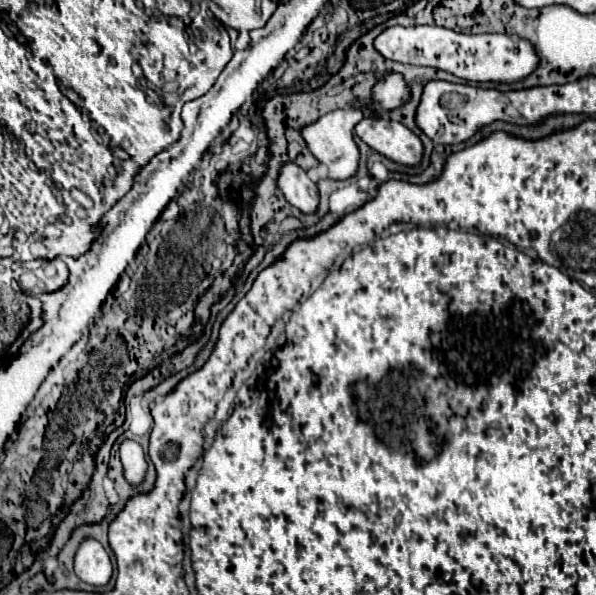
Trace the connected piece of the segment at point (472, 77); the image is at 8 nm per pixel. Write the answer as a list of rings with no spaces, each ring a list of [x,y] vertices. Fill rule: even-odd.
[[[416,25],[416,27],[388,27],[374,39],[376,51],[386,59],[410,65],[428,65],[454,73],[456,77],[468,81],[496,81],[514,83],[530,75],[538,67],[538,55],[526,39],[512,39],[502,33],[482,33],[482,35],[462,35],[452,29],[436,25]]]

